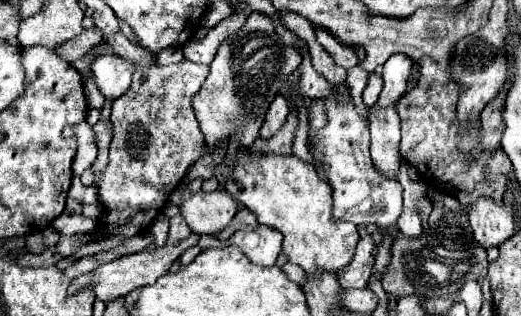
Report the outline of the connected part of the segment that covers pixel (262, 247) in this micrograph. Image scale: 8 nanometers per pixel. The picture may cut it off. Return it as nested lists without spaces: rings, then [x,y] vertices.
[[[266,226],[242,228],[230,236],[230,244],[238,246],[254,264],[274,266],[282,250],[282,234]]]

